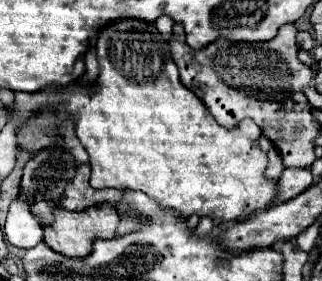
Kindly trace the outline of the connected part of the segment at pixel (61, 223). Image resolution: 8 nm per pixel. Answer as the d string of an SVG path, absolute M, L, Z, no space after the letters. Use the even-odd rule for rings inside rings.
M99 204L91 210L83 210L83 212L71 212L65 208L55 208L55 220L51 222L51 228L43 228L45 234L45 242L47 246L51 246L53 250L65 254L65 256L87 256L91 252L91 244L95 238L113 238L115 230L119 226L119 214L115 208L111 208L111 204Z

